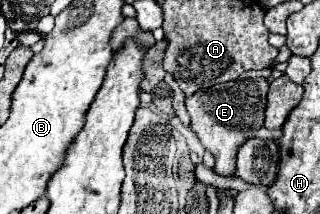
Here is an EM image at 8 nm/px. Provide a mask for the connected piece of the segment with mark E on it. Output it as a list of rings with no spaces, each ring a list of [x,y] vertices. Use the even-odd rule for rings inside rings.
[[[252,78],[252,80],[232,80],[226,84],[216,84],[206,90],[198,90],[192,96],[186,96],[186,110],[192,118],[192,130],[200,138],[202,146],[214,154],[218,174],[230,176],[234,174],[234,156],[238,148],[264,124],[264,108],[266,108],[268,80]]]

